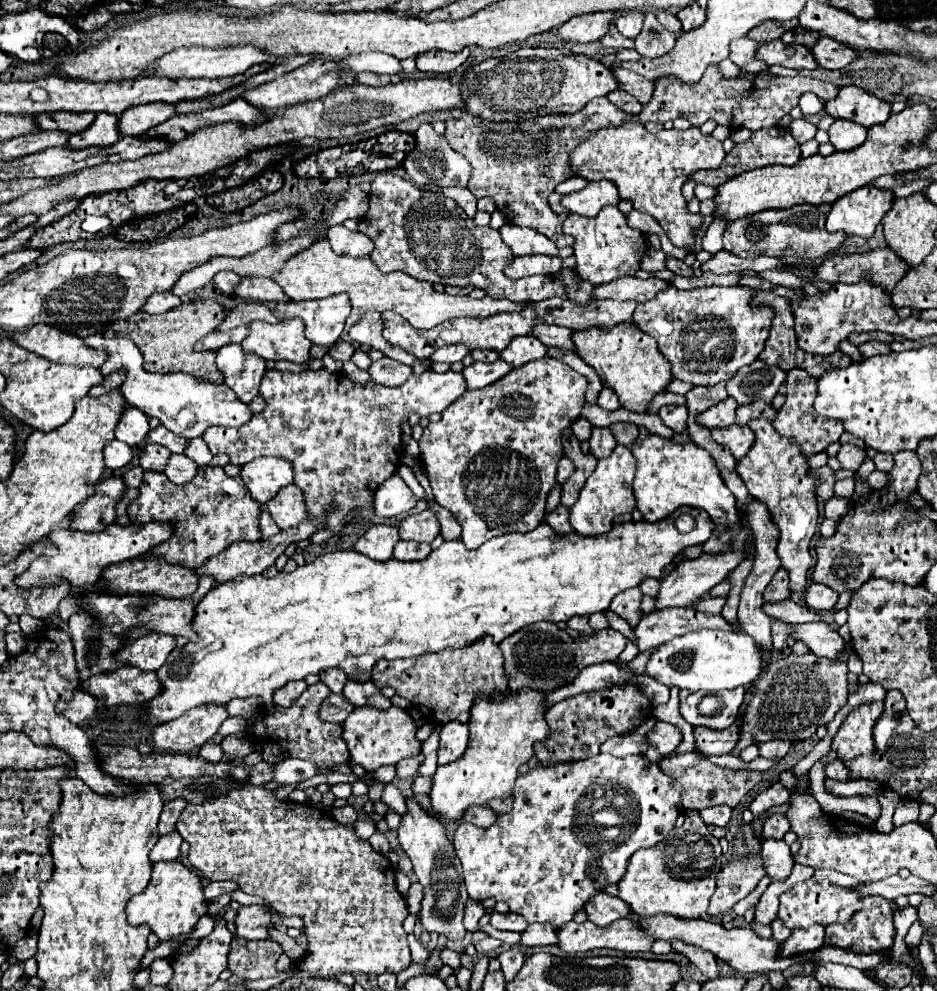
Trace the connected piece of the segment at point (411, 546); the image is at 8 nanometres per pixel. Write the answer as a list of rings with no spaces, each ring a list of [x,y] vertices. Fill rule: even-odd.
[[[399,541],[395,545],[393,557],[399,561],[419,561],[425,559],[431,553],[429,543],[417,543],[417,541]]]

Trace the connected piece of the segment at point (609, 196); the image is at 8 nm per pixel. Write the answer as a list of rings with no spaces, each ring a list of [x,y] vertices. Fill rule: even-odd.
[[[593,181],[585,189],[561,197],[561,205],[569,213],[577,213],[583,217],[595,217],[605,205],[617,203],[619,203],[617,187],[613,187],[613,183],[609,181]]]

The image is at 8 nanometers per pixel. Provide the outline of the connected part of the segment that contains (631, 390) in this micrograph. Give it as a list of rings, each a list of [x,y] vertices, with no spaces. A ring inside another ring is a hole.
[[[633,319],[609,329],[589,327],[583,331],[573,331],[571,339],[575,343],[575,353],[597,371],[603,385],[613,389],[623,407],[629,411],[645,413],[647,403],[657,393],[663,393],[665,385],[673,379],[671,363],[659,353],[655,339],[643,333]]]

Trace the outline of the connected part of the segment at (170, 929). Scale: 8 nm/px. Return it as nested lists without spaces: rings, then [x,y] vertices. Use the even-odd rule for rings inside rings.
[[[159,861],[153,865],[153,877],[147,889],[127,901],[127,919],[131,925],[147,923],[151,931],[161,939],[173,939],[179,935],[187,935],[197,925],[199,917],[207,913],[207,901],[203,895],[201,877],[187,869],[179,861]]]

